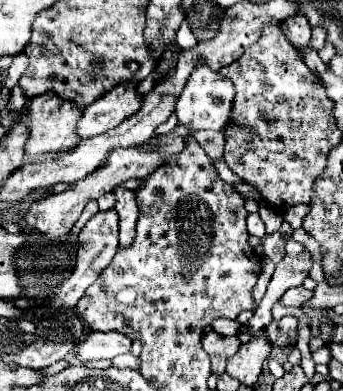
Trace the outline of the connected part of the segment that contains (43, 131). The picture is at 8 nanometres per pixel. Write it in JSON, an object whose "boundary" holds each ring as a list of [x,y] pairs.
{"boundary":[[[52,91],[44,93],[40,97],[34,97],[32,109],[26,111],[26,113],[20,113],[20,115],[26,115],[26,123],[30,123],[30,131],[32,131],[32,137],[26,141],[26,147],[24,147],[26,155],[36,157],[36,155],[42,155],[42,153],[60,153],[60,151],[68,151],[74,145],[78,145],[80,135],[76,133],[76,123],[80,121],[82,113],[84,113],[84,107],[80,107],[72,101],[62,101]]]}

